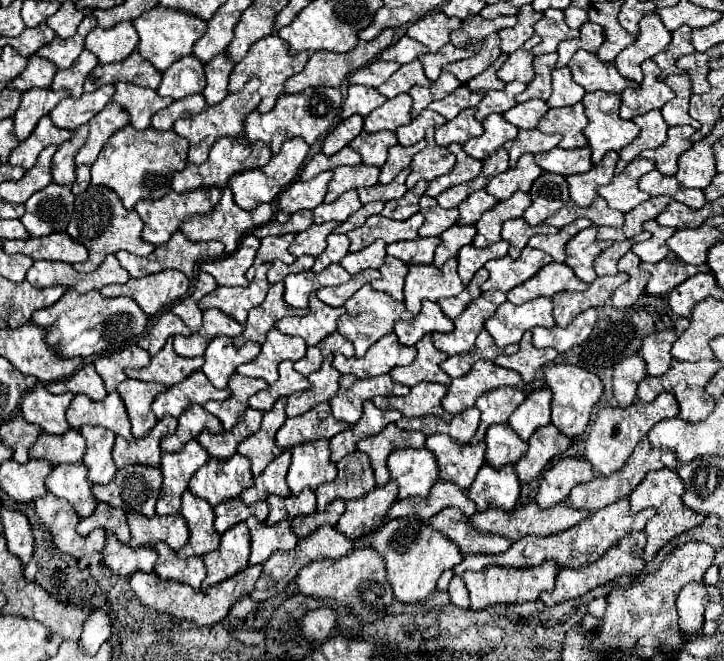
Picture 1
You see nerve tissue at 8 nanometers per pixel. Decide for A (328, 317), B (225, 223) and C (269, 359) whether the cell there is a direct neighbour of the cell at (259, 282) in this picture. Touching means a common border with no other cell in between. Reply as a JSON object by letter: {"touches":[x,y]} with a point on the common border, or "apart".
{"A":"apart","B":"apart","C":"apart"}

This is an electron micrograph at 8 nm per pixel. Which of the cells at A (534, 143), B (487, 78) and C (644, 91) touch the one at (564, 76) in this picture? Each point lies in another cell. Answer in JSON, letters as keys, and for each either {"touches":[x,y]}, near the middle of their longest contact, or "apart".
{"A":"apart","B":"apart","C":"apart"}

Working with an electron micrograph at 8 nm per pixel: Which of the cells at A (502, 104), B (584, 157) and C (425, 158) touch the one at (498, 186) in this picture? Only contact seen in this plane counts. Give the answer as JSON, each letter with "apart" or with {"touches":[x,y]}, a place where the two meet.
{"A":"apart","B":{"touches":[536,163]},"C":"apart"}

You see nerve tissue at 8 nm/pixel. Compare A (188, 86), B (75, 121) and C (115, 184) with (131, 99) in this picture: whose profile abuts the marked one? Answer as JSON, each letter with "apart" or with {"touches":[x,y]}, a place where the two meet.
{"A":{"touches":[164,96]},"B":{"touches":[114,92]},"C":{"touches":[136,128]}}

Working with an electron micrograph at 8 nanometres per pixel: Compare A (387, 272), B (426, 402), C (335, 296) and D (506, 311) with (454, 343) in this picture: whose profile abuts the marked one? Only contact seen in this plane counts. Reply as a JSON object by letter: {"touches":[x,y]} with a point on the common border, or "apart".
{"A":"apart","B":"apart","C":"apart","D":{"touches":[493,313]}}

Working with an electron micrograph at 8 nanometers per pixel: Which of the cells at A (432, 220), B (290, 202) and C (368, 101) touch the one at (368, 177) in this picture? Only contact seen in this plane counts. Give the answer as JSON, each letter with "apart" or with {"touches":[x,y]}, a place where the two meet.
{"A":"apart","B":{"touches":[328,182]},"C":"apart"}

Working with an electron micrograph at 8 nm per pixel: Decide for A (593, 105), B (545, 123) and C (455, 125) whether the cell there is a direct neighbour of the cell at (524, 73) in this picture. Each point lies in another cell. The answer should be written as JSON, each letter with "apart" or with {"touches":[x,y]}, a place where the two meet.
{"A":"apart","B":"apart","C":"apart"}

